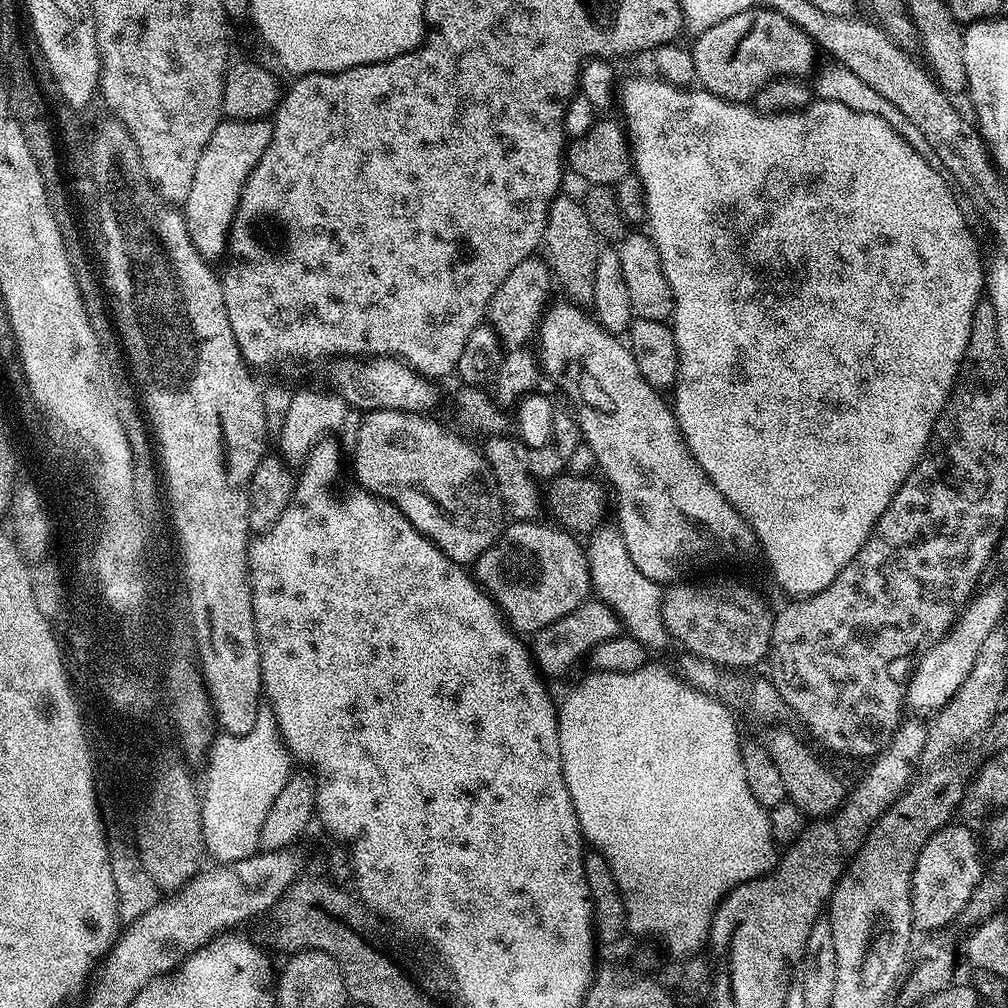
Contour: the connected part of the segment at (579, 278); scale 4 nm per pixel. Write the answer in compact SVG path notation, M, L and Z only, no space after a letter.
M559 195L553 198L548 211L548 225L544 231L543 247L548 247L552 255L550 267L557 285L564 287L569 301L581 306L591 305L594 298L594 270L598 270L598 258L602 244L598 239L594 226L590 226L590 218L586 218L583 203L574 197Z

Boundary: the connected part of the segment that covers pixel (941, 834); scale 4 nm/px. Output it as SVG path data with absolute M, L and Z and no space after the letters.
M949 822L922 846L912 874L912 910L915 927L936 930L950 923L963 913L970 896L986 871L986 860L980 857L982 844L976 841L971 827L960 822Z

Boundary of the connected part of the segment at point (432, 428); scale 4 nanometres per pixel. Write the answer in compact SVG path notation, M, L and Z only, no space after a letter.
M378 408L373 412L363 413L359 418L361 420L360 425L356 428L356 441L352 444L352 468L356 471L356 478L360 482L359 487L363 491L372 492L383 500L388 500L394 506L398 506L398 510L402 510L402 514L406 514L409 522L424 536L434 541L438 548L449 556L455 564L475 565L476 559L498 539L506 527L504 505L501 504L500 495L496 493L493 481L490 479L490 469L487 460L484 459L483 451L477 445L475 448L470 441L463 440L458 433L451 432L446 425L431 420L433 417L428 414L403 412L393 408Z

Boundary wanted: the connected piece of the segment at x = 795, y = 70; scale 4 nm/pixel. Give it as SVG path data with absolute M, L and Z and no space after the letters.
M753 6L742 14L734 14L734 18L726 18L726 22L718 22L718 26L710 26L710 30L699 33L695 37L696 44L691 45L694 58L694 70L699 87L705 92L712 92L724 100L748 102L756 95L756 91L772 80L781 78L804 78L807 72L817 67L815 41L808 37L794 22L782 18L769 8Z

